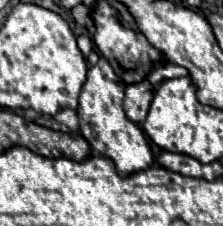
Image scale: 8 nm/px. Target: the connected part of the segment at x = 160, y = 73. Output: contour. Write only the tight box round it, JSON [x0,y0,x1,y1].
[148,63,188,85]

